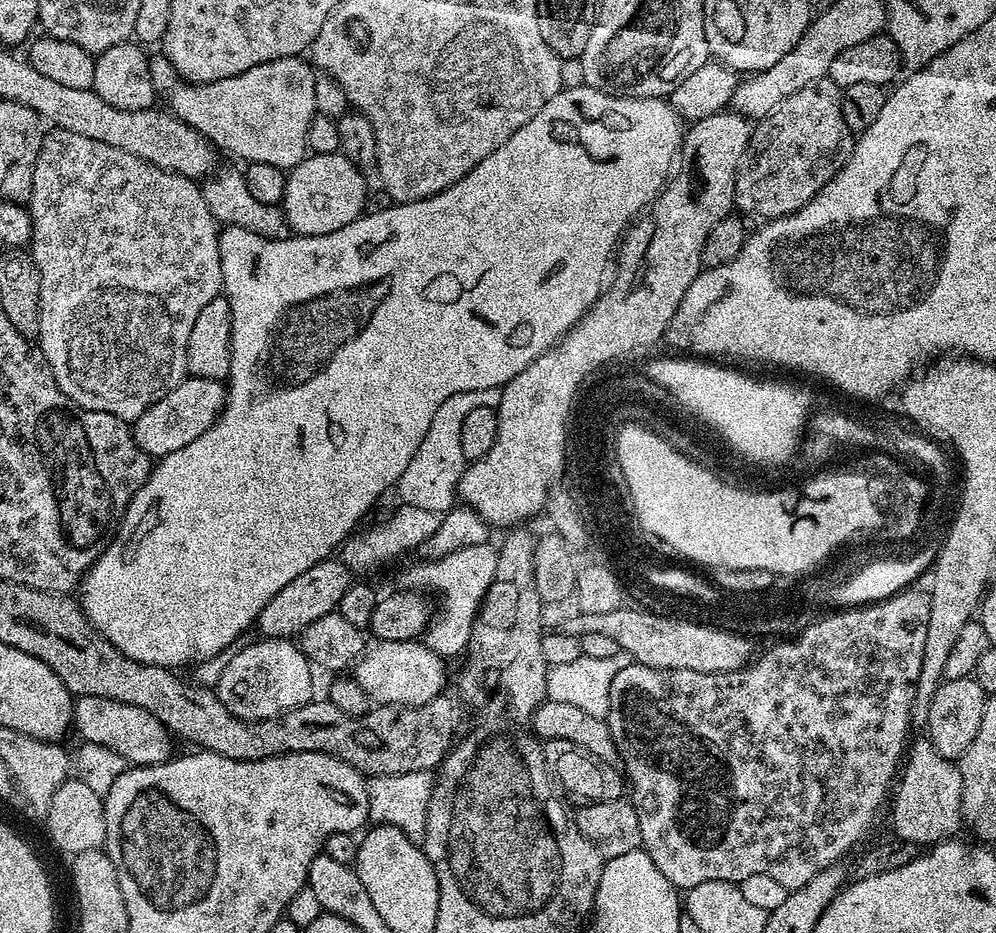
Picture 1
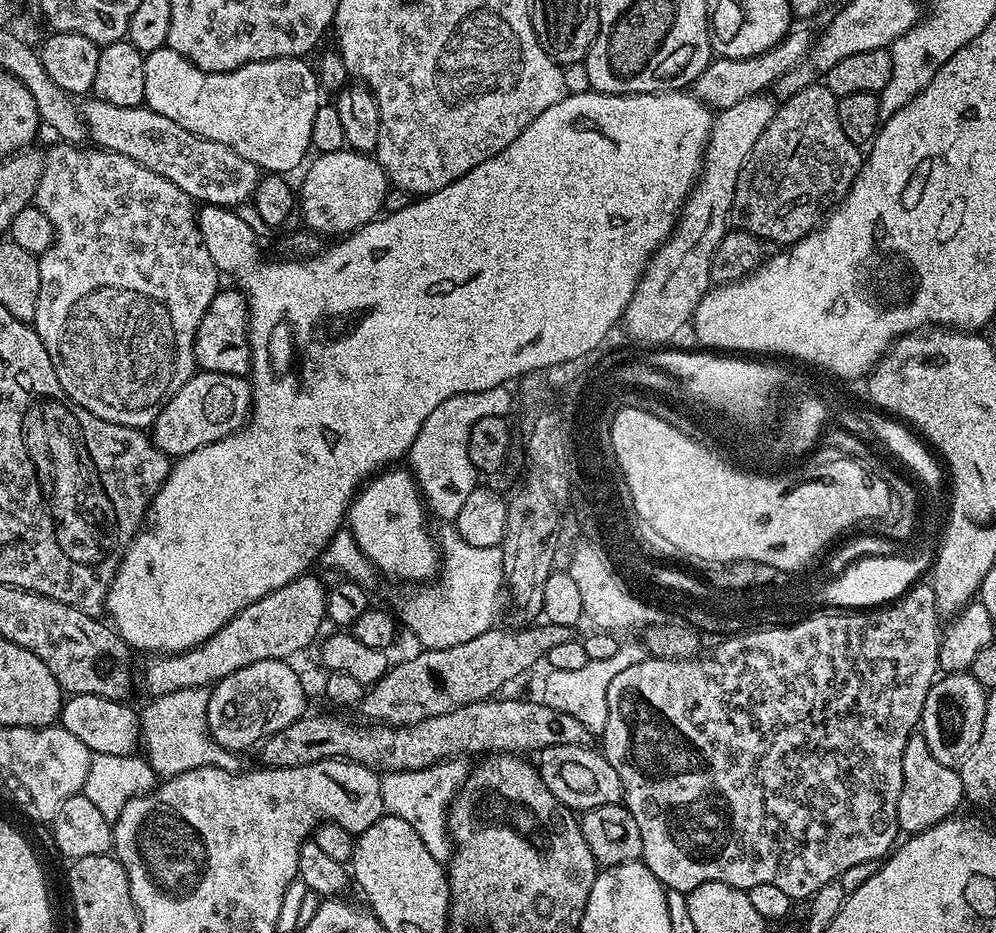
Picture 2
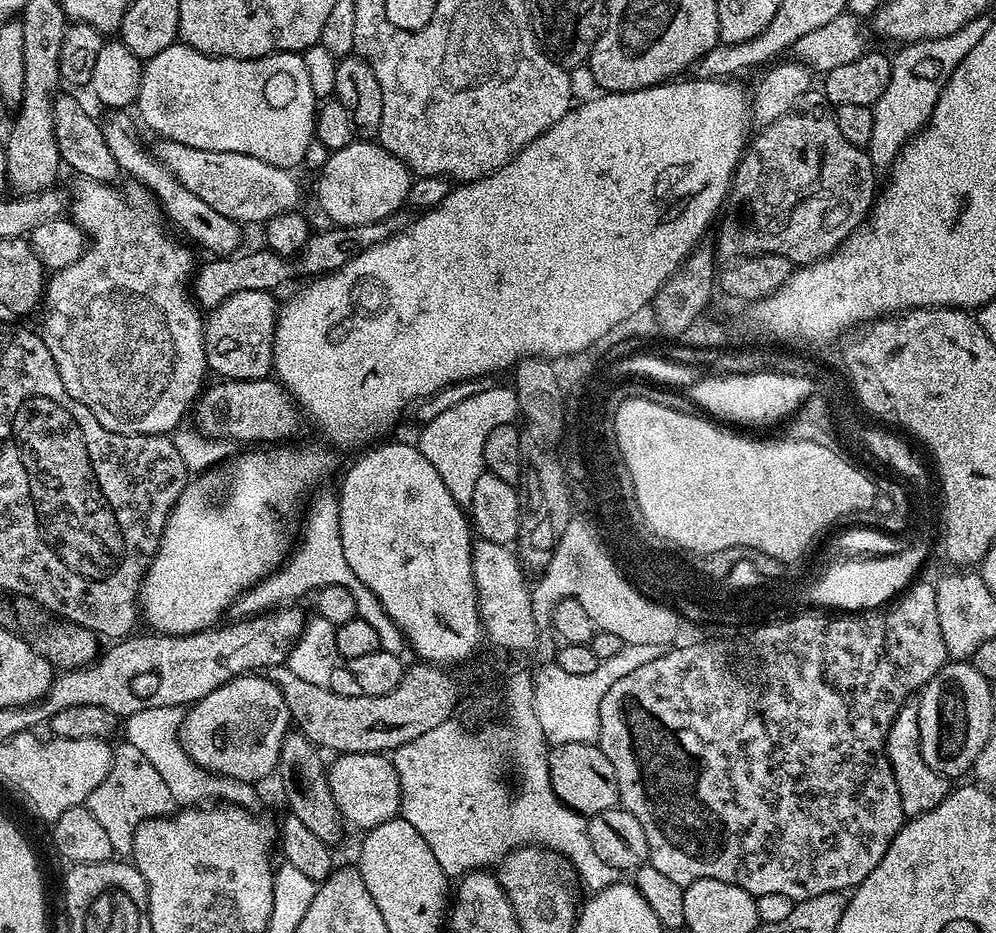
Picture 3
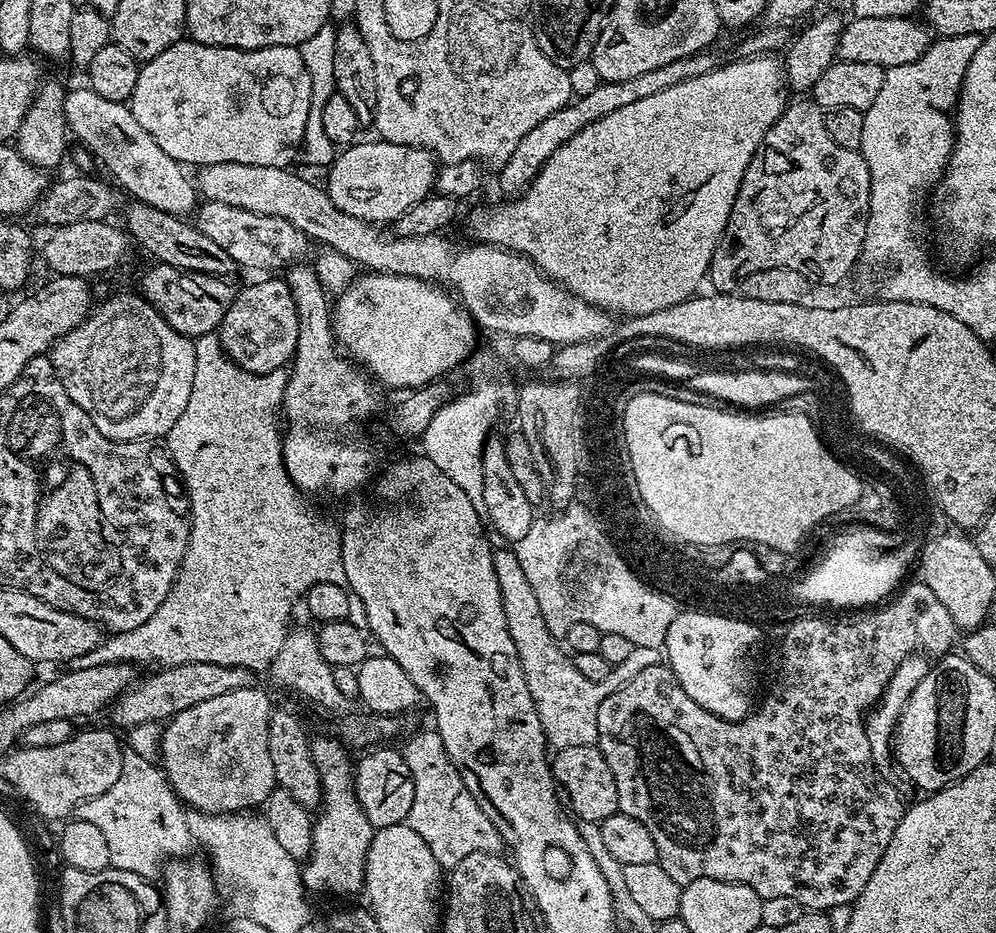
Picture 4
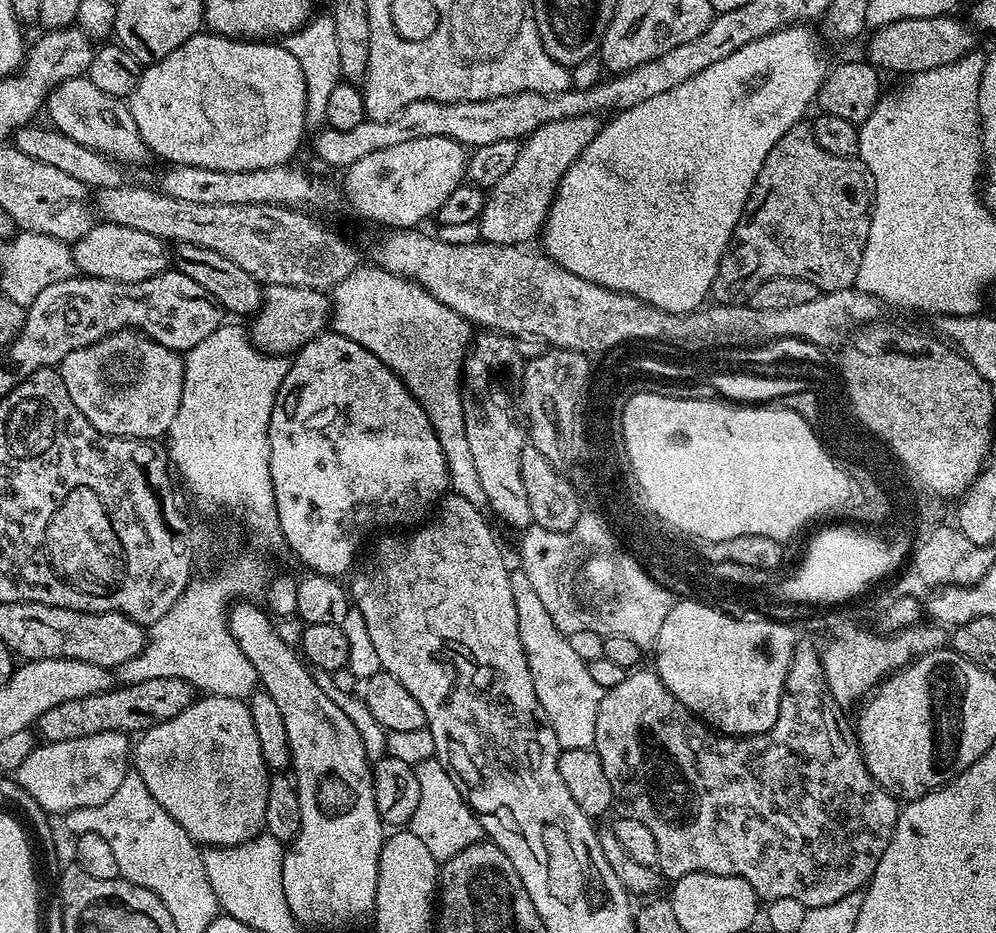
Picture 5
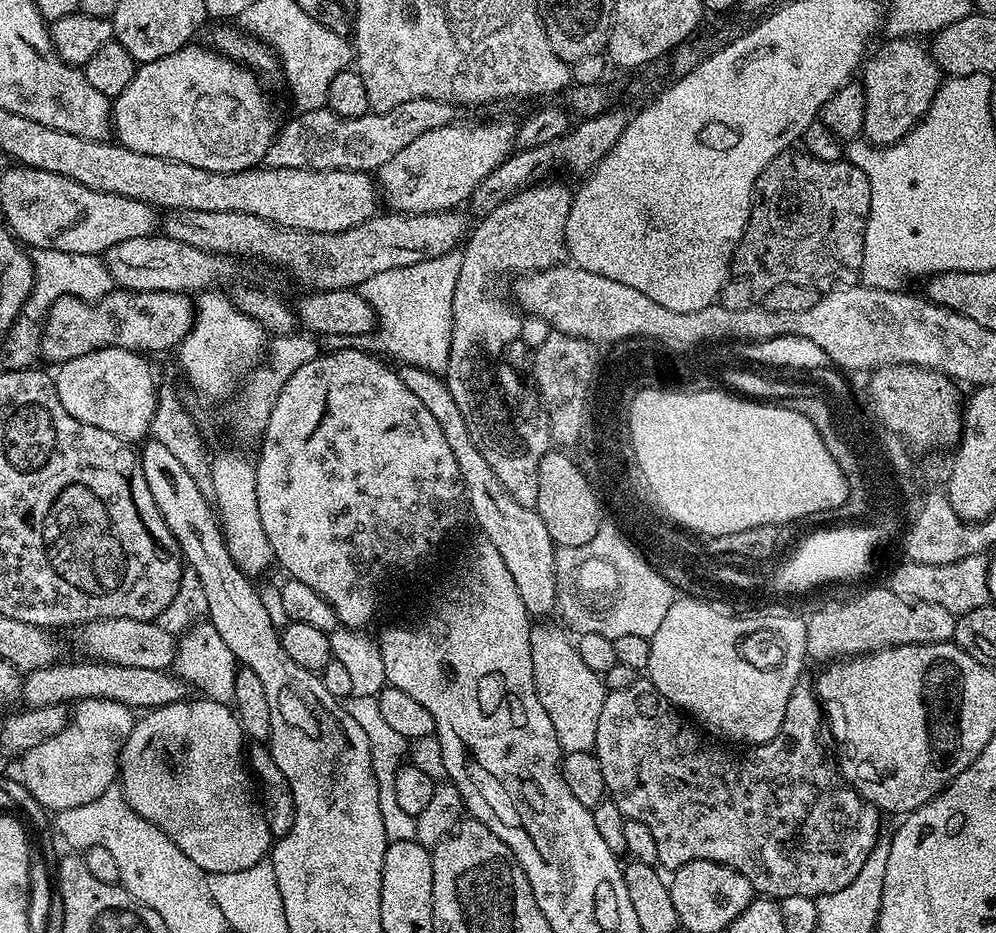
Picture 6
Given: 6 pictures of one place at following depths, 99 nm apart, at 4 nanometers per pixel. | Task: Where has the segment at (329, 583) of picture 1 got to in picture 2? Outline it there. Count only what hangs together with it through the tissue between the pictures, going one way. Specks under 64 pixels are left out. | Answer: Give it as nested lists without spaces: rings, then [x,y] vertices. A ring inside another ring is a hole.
[[[312,575],[294,578],[294,582],[286,582],[286,586],[266,594],[266,598],[258,598],[258,602],[230,618],[218,634],[190,650],[149,655],[144,664],[144,688],[148,696],[153,698],[187,688],[214,686],[222,678],[234,674],[234,670],[242,670],[242,666],[267,660],[291,661],[292,656],[310,647],[312,639],[321,635],[320,624],[326,620],[328,597],[326,584]]]

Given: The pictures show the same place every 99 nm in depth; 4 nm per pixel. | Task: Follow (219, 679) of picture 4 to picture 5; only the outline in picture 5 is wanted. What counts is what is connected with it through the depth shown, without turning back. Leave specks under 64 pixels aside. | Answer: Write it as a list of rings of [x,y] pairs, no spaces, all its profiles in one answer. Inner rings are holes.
[[[150,678],[137,684],[116,686],[110,692],[94,694],[90,698],[74,698],[74,702],[62,702],[62,706],[50,706],[34,728],[39,739],[50,744],[103,732],[139,734],[145,728],[153,728],[159,721],[174,718],[189,708],[193,699],[192,684],[182,678]]]

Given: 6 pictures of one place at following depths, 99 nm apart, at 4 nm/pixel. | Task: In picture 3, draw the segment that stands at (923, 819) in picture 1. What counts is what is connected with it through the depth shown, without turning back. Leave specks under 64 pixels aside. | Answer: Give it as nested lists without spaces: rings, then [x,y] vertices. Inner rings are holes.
[[[916,698],[907,700],[902,705],[890,726],[890,734],[884,747],[884,755],[887,756],[895,781],[898,782],[903,812],[908,818],[920,816],[922,813],[932,810],[934,806],[940,805],[952,789],[949,779],[932,767],[926,766],[926,762],[922,758],[920,731],[918,730],[919,705],[919,699]]]

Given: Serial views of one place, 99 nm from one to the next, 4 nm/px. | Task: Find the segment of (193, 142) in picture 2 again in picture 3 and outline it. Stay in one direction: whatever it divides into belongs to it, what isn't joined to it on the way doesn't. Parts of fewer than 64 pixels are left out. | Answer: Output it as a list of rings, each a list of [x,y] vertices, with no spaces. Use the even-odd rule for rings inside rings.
[[[163,138],[155,141],[154,155],[160,159],[162,166],[170,170],[195,196],[202,198],[209,206],[214,206],[218,214],[226,214],[226,218],[235,220],[241,226],[247,224],[263,225],[270,218],[283,212],[291,212],[300,200],[300,184],[292,177],[293,173],[286,168],[270,166],[270,162],[262,162],[262,158],[250,158],[250,154],[230,154],[218,150],[194,150],[194,146],[182,146],[182,142],[174,142]]]

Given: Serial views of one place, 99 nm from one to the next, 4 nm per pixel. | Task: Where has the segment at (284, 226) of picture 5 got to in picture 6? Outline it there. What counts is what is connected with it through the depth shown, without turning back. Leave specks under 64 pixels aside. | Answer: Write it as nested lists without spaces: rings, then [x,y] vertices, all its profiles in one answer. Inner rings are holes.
[[[173,208],[167,213],[168,216],[163,217],[162,232],[163,235],[174,238],[178,242],[186,242],[186,246],[194,246],[198,250],[206,250],[214,252],[218,256],[227,256],[229,258],[237,258],[241,256],[244,260],[261,260],[264,264],[269,264],[272,268],[285,268],[294,279],[300,284],[305,284],[305,289],[315,290],[318,292],[329,292],[330,290],[338,290],[339,288],[355,288],[359,289],[360,285],[366,282],[366,278],[374,278],[374,274],[383,274],[385,270],[398,270],[398,266],[414,266],[418,262],[426,262],[438,258],[442,254],[453,251],[467,237],[470,231],[470,220],[463,211],[453,210],[451,212],[427,212],[426,214],[418,214],[410,216],[407,214],[377,214],[366,222],[362,222],[358,226],[354,226],[350,230],[342,230],[341,232],[303,232],[302,230],[294,230],[293,228],[283,228],[277,224],[266,222],[266,218],[258,218],[254,214],[242,214],[241,212],[211,212],[210,210],[186,210],[185,208]]]

